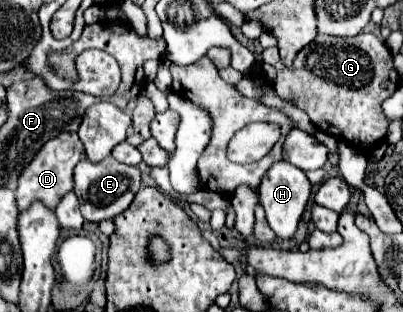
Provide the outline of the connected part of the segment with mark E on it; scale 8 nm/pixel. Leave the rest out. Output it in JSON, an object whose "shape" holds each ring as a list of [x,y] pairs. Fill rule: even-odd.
{"shape":[[[105,157],[99,163],[91,163],[89,159],[79,161],[75,167],[75,193],[81,203],[81,213],[87,221],[101,223],[105,219],[113,219],[121,215],[133,201],[141,187],[141,171],[137,165],[125,165],[115,161],[113,157]]]}

